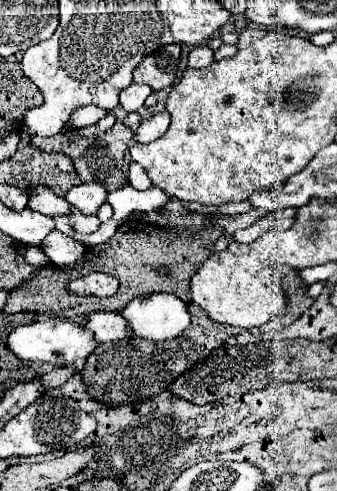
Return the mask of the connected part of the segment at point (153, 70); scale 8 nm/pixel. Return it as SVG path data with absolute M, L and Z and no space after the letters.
M165 45L149 53L135 69L133 81L145 83L153 91L161 91L173 85L179 69L179 45Z

